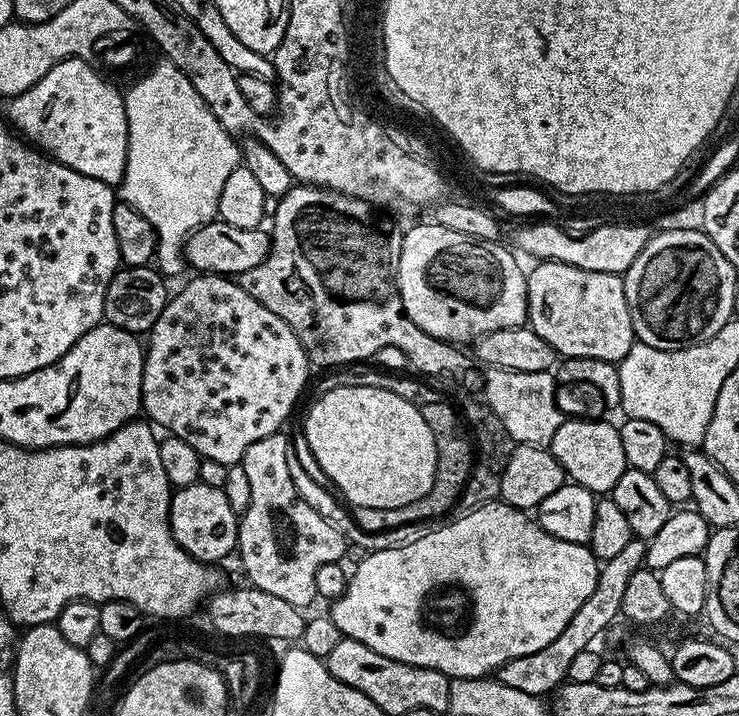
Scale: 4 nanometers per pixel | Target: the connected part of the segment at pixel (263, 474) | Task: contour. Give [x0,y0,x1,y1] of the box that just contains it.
[238,431,346,610]

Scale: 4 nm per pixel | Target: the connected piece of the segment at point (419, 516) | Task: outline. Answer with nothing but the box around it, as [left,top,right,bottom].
[352,398,474,532]

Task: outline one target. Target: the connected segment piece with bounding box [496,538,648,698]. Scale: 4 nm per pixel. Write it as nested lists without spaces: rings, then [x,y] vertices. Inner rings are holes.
[[[639,538],[628,541],[625,547],[614,558],[603,561],[600,564],[598,582],[590,593],[590,598],[582,602],[582,606],[567,624],[566,629],[554,638],[550,645],[544,646],[542,650],[534,651],[532,654],[522,655],[511,659],[496,671],[496,678],[503,685],[511,686],[514,690],[525,691],[526,694],[534,694],[545,697],[554,692],[566,679],[571,660],[582,650],[591,647],[591,644],[616,618],[621,615],[622,597],[630,582],[634,570],[638,570],[644,564],[644,555],[648,549],[647,543]]]

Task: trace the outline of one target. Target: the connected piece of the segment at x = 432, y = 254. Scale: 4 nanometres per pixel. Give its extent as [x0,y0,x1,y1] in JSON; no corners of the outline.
[396,222,528,346]

